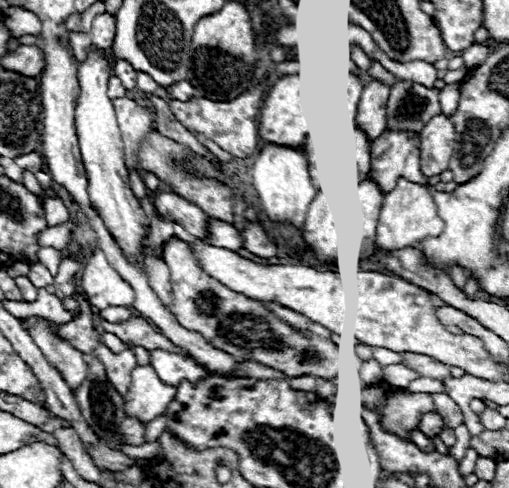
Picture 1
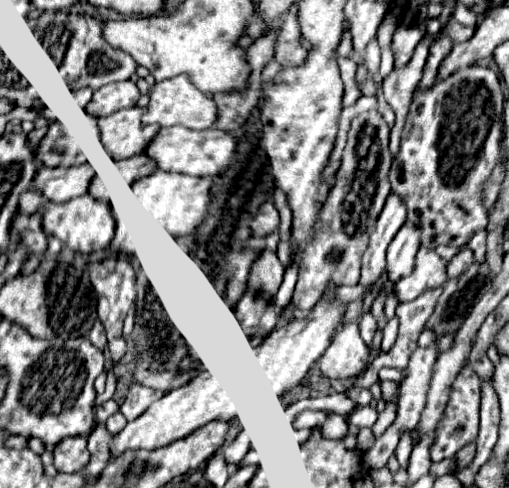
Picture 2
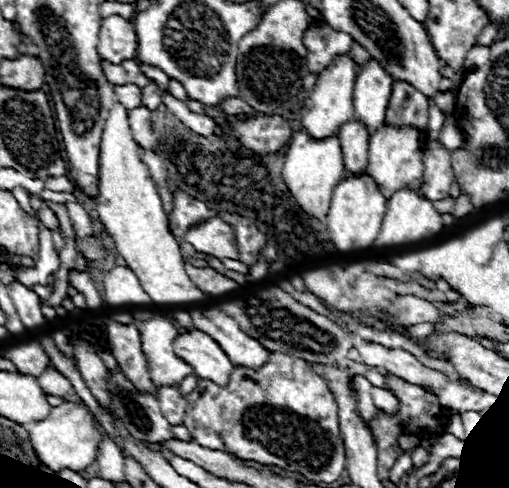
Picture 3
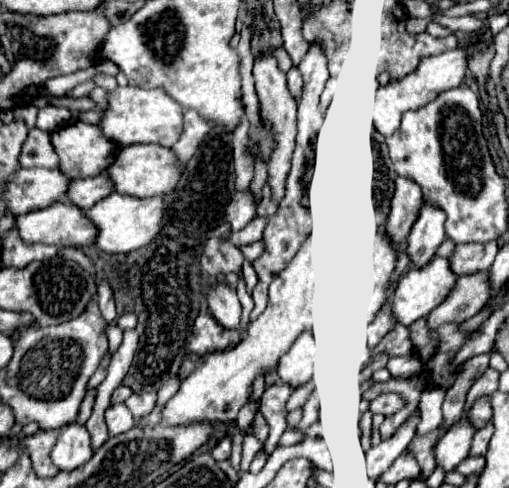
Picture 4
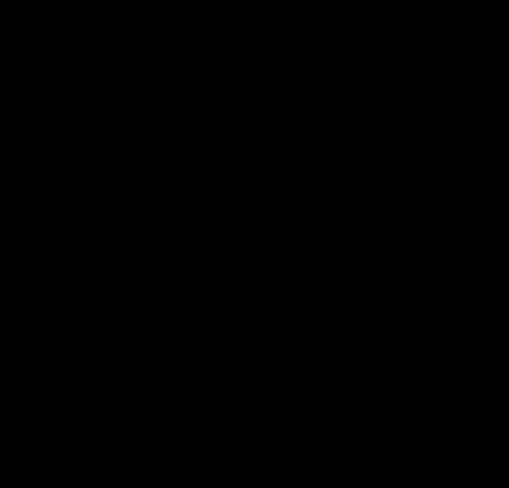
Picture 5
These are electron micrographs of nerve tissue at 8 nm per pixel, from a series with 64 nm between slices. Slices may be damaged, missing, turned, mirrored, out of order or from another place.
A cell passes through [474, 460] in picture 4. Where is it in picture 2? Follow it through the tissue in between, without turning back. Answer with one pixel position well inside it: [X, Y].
[439, 469]

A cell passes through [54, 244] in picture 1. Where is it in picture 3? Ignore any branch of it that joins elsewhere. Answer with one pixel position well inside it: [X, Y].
[47, 261]

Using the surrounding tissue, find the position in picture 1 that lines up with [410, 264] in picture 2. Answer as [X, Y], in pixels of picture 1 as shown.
[167, 378]

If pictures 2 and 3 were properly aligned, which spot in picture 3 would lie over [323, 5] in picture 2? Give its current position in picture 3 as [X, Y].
[458, 354]

